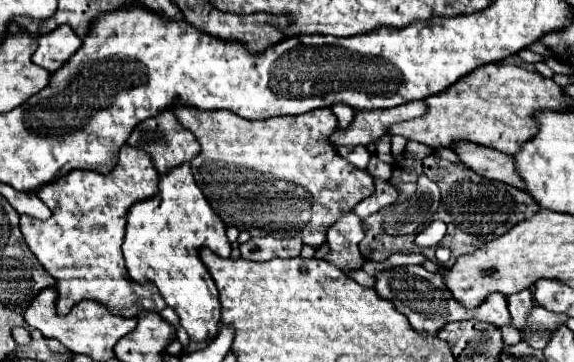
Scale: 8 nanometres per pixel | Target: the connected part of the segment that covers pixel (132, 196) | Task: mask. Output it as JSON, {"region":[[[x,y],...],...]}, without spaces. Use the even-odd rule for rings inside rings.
{"region":[[[123,145],[119,161],[111,173],[103,175],[75,169],[37,191],[37,197],[51,209],[53,215],[47,221],[21,215],[19,227],[33,255],[55,279],[55,309],[59,315],[65,315],[83,299],[99,301],[111,313],[121,317],[133,317],[141,311],[161,311],[165,307],[165,301],[159,297],[155,287],[129,283],[121,255],[127,209],[135,201],[153,197],[157,193],[157,181],[159,175],[149,155],[137,147]]]}

